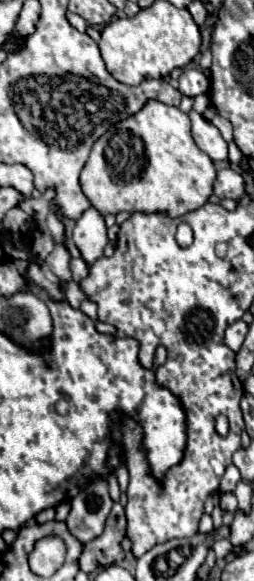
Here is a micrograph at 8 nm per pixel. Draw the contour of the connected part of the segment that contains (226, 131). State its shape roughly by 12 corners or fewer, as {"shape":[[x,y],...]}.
{"shape":[[216,115],[212,123],[226,141],[232,141],[232,125]]}

